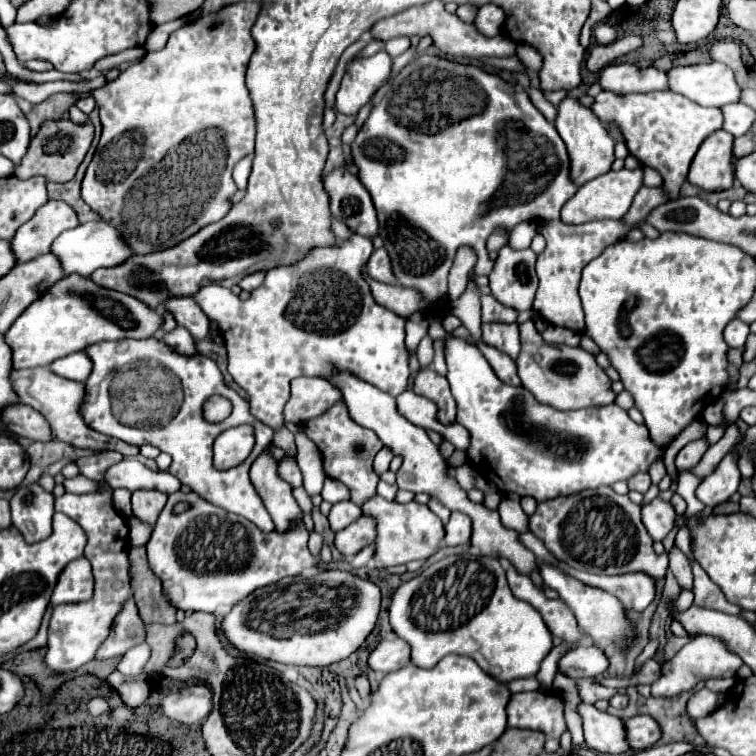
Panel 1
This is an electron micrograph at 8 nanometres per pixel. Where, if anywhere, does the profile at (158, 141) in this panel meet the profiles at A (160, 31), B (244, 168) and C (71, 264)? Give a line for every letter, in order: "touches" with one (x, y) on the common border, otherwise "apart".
A: touches (168, 37)
B: touches (233, 169)
C: touches (120, 233)

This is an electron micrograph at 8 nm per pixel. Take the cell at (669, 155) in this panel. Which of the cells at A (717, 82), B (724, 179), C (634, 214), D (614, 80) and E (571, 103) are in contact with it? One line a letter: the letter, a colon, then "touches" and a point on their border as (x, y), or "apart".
A: touches (692, 99)
B: touches (698, 149)
C: touches (667, 192)
D: touches (634, 92)
E: touches (598, 116)

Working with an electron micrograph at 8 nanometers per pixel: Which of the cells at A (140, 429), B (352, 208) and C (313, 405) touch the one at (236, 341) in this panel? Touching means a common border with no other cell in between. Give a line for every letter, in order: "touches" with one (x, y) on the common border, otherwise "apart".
A: touches (257, 419)
B: touches (363, 235)
C: touches (289, 390)

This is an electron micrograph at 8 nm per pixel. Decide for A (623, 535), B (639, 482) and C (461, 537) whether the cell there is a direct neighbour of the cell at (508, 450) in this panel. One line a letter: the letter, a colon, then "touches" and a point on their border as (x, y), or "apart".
A: touches (563, 496)
B: touches (637, 473)
C: apart

